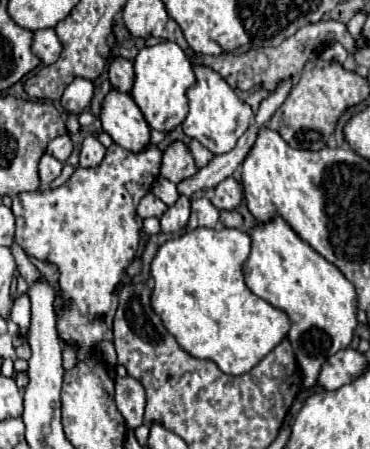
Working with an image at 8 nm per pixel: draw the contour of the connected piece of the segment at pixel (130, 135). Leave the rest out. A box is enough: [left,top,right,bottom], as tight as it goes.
[99,89,149,151]

